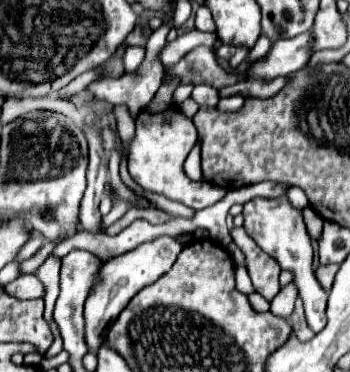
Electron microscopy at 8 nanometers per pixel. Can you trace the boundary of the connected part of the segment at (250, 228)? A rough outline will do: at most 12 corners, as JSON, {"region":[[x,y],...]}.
{"region":[[288,198],[244,204],[248,236],[292,270],[314,332],[326,298],[312,272],[312,242]]}

